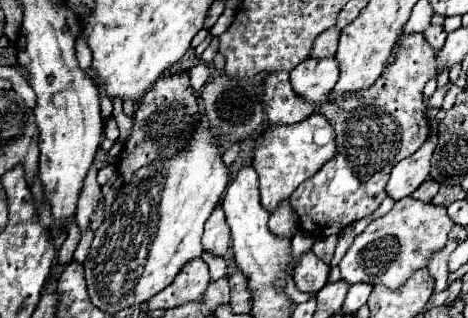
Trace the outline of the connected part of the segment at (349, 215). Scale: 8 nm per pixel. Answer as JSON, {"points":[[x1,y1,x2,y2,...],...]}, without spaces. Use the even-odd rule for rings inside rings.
{"points":[[412,33,402,39,396,61,384,69,384,73,370,89,358,91,354,97,342,99,342,103,324,103,320,107,322,115,332,123,336,131,336,155,316,175,306,179,290,195,290,205,298,213,300,225,306,233,310,233,312,237,338,235,346,225,378,209,378,205,384,201,386,195,384,187,388,183,388,175,392,167,404,157,416,153,430,135,430,125,424,113,422,89,434,77,434,73,436,73,436,51,428,45,422,33]]}

